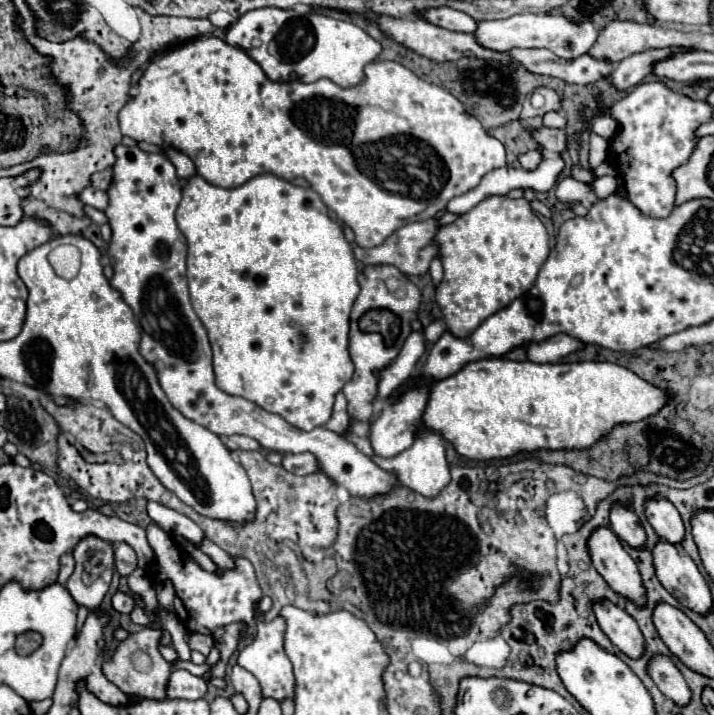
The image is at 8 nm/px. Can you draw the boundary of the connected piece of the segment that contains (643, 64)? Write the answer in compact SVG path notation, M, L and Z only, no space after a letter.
M670 46L670 48L652 48L634 56L624 58L616 70L612 72L612 82L616 88L624 90L624 88L632 88L638 82L642 82L642 78L646 74L650 74L654 70L654 66L670 56L676 56L680 52L692 52L692 48L684 48L684 46Z

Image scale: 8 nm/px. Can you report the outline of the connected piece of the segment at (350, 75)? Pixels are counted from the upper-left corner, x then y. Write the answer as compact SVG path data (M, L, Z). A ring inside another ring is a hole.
M258 8L258 10L250 10L246 14L242 14L224 34L224 40L232 46L242 48L250 58L254 58L262 70L266 72L266 76L270 80L288 80L290 74L298 74L298 78L302 82L316 82L320 78L328 78L334 84L342 86L342 88L350 88L356 86L364 80L364 66L374 62L378 58L378 54L382 52L382 44L378 40L374 40L372 36L368 36L362 28L358 28L352 22L346 20L336 20L324 14L316 14L316 12L298 12L294 8ZM278 34L286 34L290 40L282 42L282 44L290 44L290 54L286 54L286 58L282 60L279 56L278 47L274 40Z

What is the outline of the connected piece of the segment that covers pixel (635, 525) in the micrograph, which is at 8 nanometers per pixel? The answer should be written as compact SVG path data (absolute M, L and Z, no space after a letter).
M620 504L612 506L610 512L610 526L614 530L614 534L624 540L628 546L636 548L636 550L644 550L646 548L646 532L638 520L638 516L632 510L626 510Z

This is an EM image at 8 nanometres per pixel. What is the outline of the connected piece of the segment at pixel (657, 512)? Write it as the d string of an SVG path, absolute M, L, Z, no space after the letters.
M662 498L656 502L646 502L646 518L662 540L670 544L684 542L684 522L680 518L680 512L668 500Z

